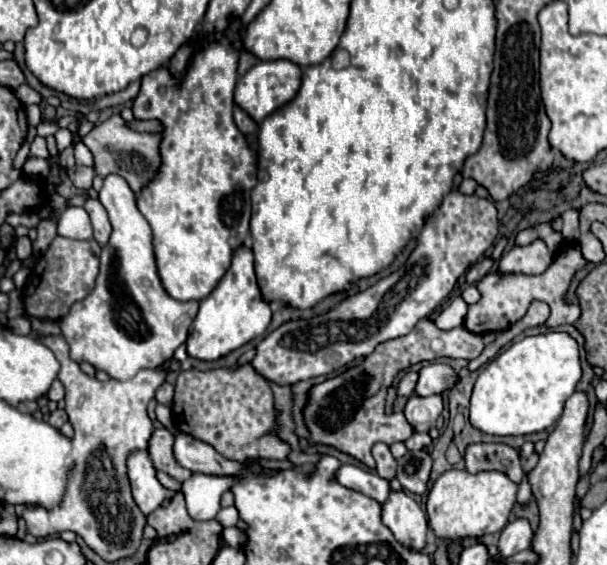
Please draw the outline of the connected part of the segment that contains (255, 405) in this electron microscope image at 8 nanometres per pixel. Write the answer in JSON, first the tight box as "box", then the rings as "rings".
{"box":[172,364,288,460],"rings":[[[250,364],[242,368],[218,368],[208,372],[180,372],[176,380],[172,418],[180,432],[208,442],[230,460],[286,460],[288,456],[288,444],[272,436],[272,430],[276,426],[272,390]]]}

